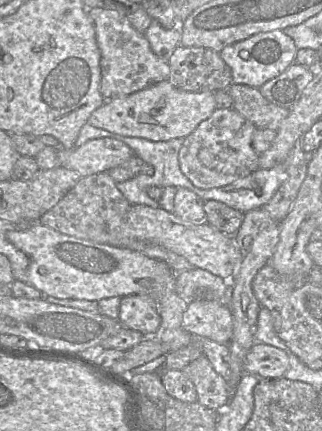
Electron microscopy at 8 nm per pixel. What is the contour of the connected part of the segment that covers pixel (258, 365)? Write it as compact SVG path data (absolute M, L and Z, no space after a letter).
M255 342L244 360L244 373L252 373L260 379L283 377L289 368L289 359L281 349Z

